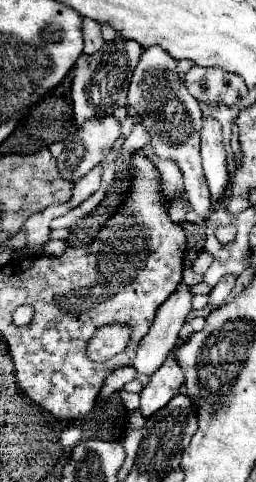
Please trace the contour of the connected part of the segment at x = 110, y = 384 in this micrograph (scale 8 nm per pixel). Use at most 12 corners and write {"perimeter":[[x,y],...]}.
{"perimeter":[[120,367],[106,377],[98,399],[106,401],[136,375],[134,367]]}

